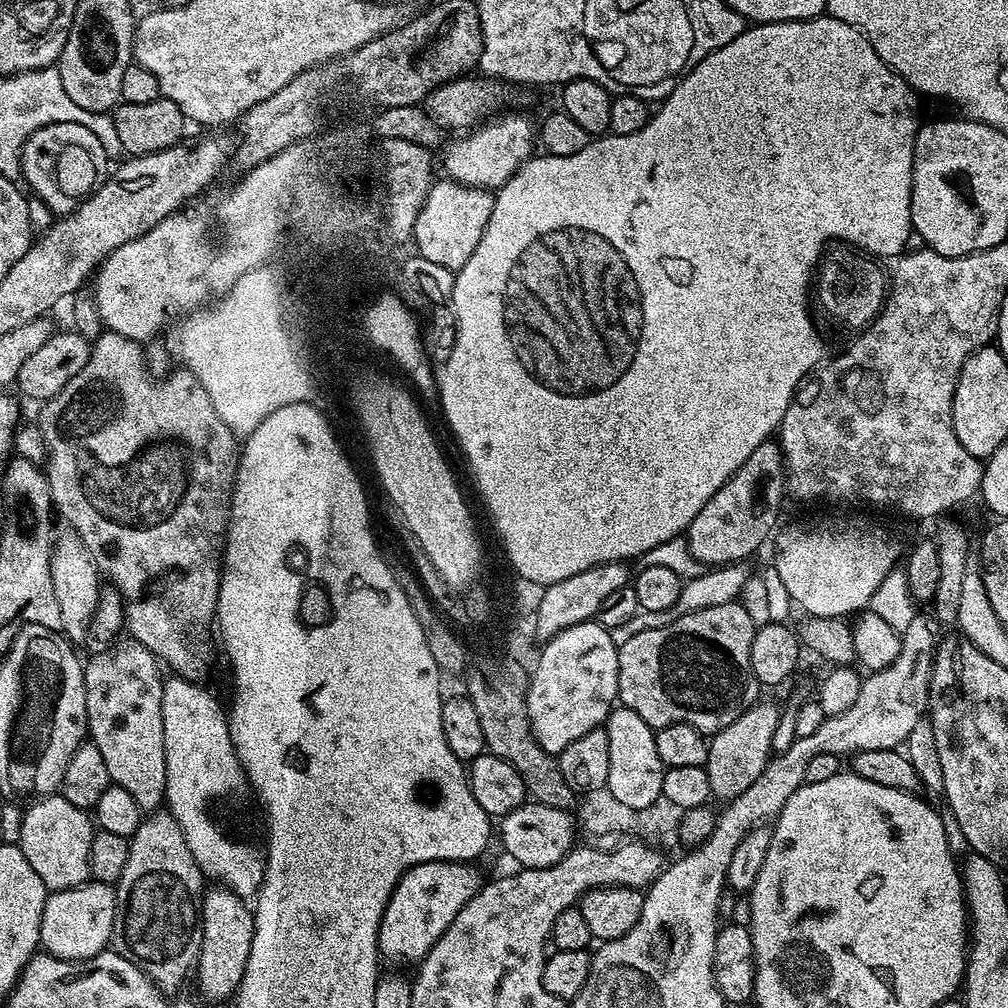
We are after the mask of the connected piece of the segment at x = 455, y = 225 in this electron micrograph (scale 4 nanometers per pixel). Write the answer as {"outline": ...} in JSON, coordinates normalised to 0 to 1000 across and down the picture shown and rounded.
{"outline":[[[443,177],[436,179],[426,186],[423,200],[409,225],[408,237],[413,238],[412,249],[419,256],[435,260],[435,264],[455,268],[466,252],[470,252],[474,240],[478,240],[492,195],[482,187],[468,187]]]}

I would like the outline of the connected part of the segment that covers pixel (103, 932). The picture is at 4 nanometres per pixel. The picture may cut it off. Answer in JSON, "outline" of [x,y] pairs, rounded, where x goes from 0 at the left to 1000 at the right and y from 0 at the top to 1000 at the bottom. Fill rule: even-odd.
{"outline":[[[88,875],[79,877],[69,883],[53,885],[48,890],[42,903],[42,919],[40,920],[39,939],[47,947],[57,948],[60,952],[84,952],[96,948],[108,939],[113,923],[113,907],[115,906],[115,883],[110,877]]]}

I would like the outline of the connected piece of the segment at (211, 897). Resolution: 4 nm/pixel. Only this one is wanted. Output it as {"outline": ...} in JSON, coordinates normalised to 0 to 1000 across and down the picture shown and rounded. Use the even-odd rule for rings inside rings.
{"outline":[[[221,879],[207,880],[198,895],[198,922],[200,935],[194,951],[192,972],[198,979],[199,993],[222,992],[231,987],[240,974],[244,962],[244,950],[250,934],[250,905],[241,892],[231,889]]]}

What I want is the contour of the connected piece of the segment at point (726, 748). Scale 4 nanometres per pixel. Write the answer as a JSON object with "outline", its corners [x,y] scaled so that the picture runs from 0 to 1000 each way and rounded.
{"outline":[[[758,697],[747,698],[731,714],[724,716],[724,720],[720,720],[703,733],[700,761],[704,784],[707,791],[715,790],[715,795],[721,796],[736,788],[736,784],[740,784],[740,780],[744,780],[744,776],[748,776],[748,772],[756,768],[767,749],[766,729],[774,715],[775,703]]]}

